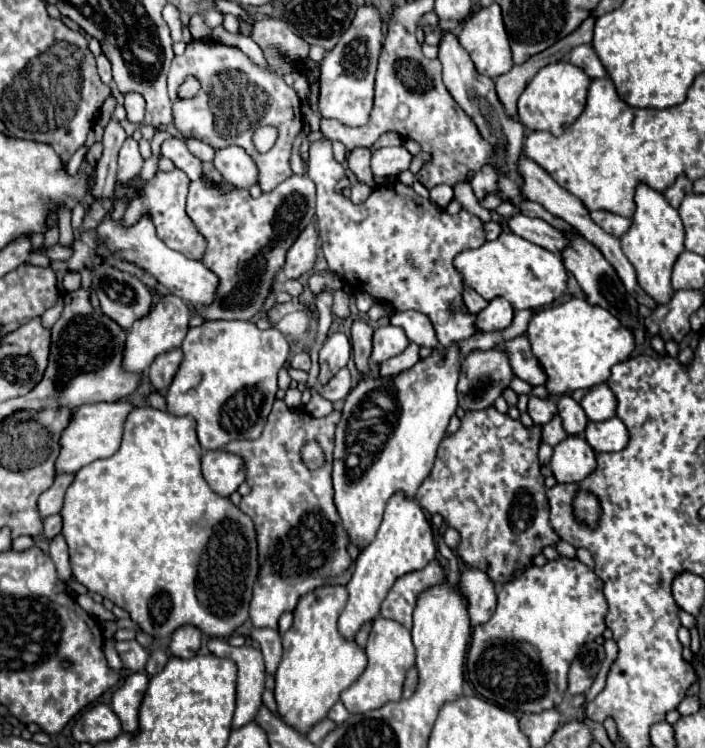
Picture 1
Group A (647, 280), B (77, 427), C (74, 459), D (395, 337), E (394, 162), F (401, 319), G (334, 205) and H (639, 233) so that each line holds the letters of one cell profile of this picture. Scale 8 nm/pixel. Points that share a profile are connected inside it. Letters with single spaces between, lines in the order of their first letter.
A H
B C
D
E
F
G

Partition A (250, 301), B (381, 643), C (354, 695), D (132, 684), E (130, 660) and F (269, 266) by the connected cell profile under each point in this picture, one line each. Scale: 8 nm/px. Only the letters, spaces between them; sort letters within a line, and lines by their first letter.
A F
B C
D
E

